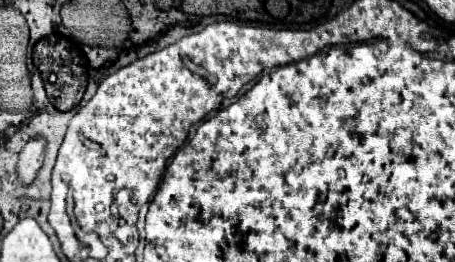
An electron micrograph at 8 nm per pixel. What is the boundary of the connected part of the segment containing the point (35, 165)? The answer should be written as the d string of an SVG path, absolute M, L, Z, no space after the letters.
M40 137L28 141L28 145L22 149L20 161L18 161L18 175L24 185L32 183L32 179L36 177L36 171L42 165L42 157L44 157L44 141Z

